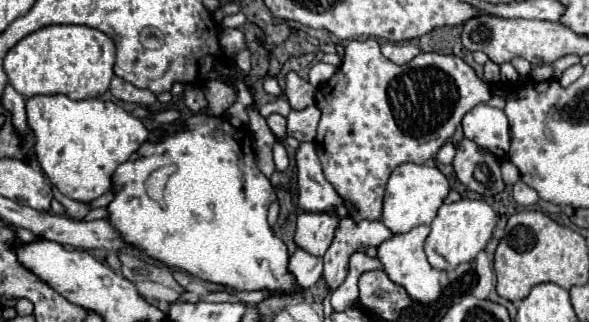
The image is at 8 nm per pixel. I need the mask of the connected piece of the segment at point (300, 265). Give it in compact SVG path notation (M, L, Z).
M298 249L298 251L290 257L288 269L292 269L296 281L300 281L300 287L302 287L302 289L308 289L308 287L316 285L318 279L322 277L324 259L322 259L322 257L314 257L314 255L304 253L302 249Z

